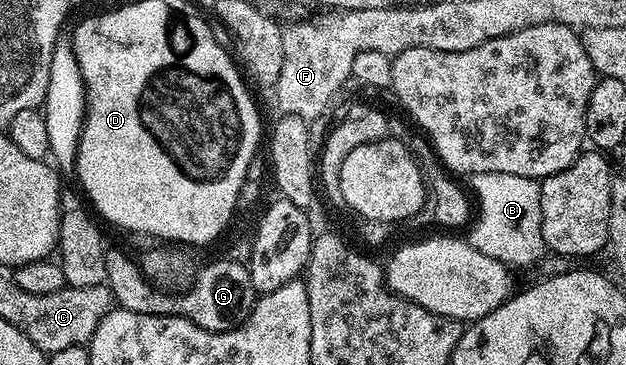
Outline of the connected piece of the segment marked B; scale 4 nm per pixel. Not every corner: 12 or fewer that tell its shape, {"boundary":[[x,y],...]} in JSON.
{"boundary":[[471,174],[467,241],[509,267],[546,253],[540,181]]}

